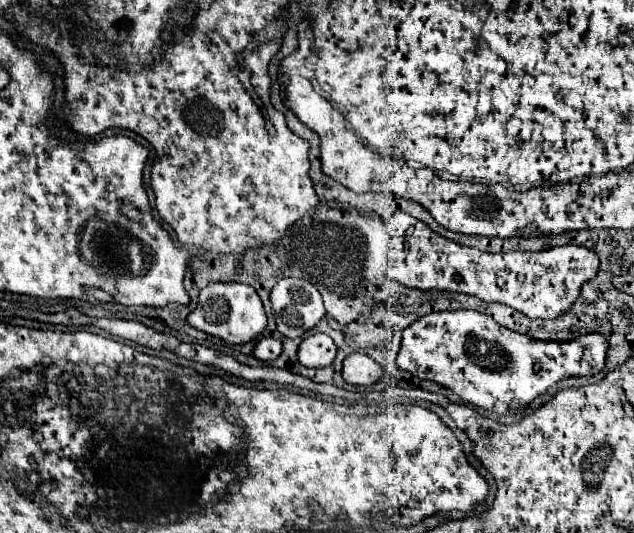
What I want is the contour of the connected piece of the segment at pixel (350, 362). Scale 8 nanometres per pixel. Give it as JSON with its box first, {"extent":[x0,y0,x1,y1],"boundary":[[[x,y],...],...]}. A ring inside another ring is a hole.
{"extent":[343,353,383,387],"boundary":[[[351,353],[343,361],[343,379],[351,385],[369,387],[383,377],[383,369],[365,353]]]}

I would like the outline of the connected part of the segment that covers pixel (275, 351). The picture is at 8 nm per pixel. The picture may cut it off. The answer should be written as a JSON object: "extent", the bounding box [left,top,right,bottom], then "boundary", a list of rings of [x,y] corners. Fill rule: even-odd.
{"extent":[253,337,281,361],"boundary":[[[263,337],[255,349],[253,349],[253,355],[261,361],[275,361],[279,355],[281,355],[281,341],[275,339],[275,337]]]}

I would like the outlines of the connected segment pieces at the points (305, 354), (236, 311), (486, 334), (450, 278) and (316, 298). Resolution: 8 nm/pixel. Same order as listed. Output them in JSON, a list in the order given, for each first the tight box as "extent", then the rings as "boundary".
[{"extent":[299,333,335,367],"boundary":[[[325,333],[305,337],[299,345],[299,363],[305,367],[327,367],[335,359],[335,343]]]},{"extent":[187,283,267,343],"boundary":[[[209,283],[199,293],[197,307],[189,313],[187,323],[199,331],[215,335],[227,343],[247,343],[253,337],[261,335],[267,327],[267,315],[257,291],[245,283]]]},{"extent":[397,309,609,415],"boundary":[[[469,309],[433,311],[417,319],[407,329],[403,329],[403,341],[401,341],[401,351],[397,355],[397,365],[419,379],[429,379],[443,387],[449,387],[463,401],[475,407],[491,409],[503,415],[513,405],[525,409],[537,395],[545,393],[551,385],[555,385],[561,379],[597,375],[605,365],[607,347],[609,347],[607,339],[599,333],[581,335],[571,341],[541,341],[523,333],[515,333],[507,327],[501,327],[489,315],[483,315],[479,311],[469,311]]]},{"extent":[387,211,599,319],"boundary":[[[403,211],[393,213],[387,223],[387,235],[387,275],[401,285],[475,295],[481,301],[505,303],[531,319],[555,319],[565,313],[579,297],[581,285],[599,271],[597,255],[585,247],[563,245],[545,251],[487,253],[449,241]]]},{"extent":[271,277,325,337],"boundary":[[[285,277],[271,291],[277,331],[285,337],[303,337],[325,315],[321,293],[307,279]]]}]

